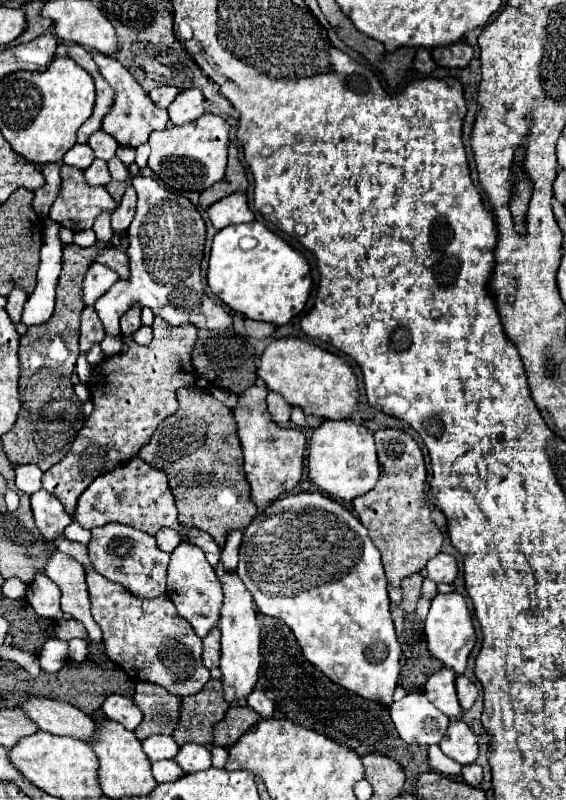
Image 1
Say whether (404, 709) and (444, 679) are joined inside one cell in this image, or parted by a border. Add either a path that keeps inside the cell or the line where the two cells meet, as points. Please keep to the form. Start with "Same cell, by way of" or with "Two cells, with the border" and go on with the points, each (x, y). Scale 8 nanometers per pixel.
Two cells, with the border (423, 691), (428, 698), (428, 703), (433, 704), (435, 708), (438, 708), (450, 719)

